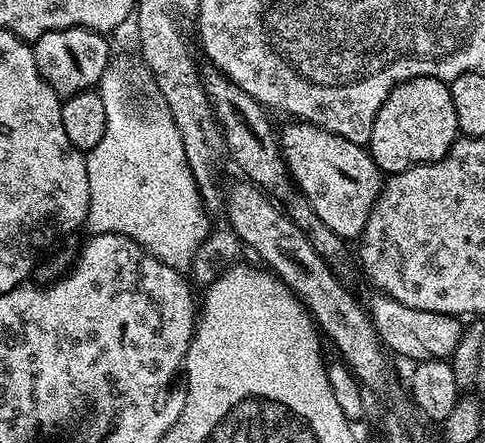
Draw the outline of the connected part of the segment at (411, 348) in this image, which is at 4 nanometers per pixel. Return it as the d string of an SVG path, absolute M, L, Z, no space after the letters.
M373 294L369 304L367 302L367 313L382 345L390 353L398 352L399 355L406 356L409 362L444 360L452 357L452 352L461 344L462 321L455 316L448 316L442 312L415 310L384 294Z

